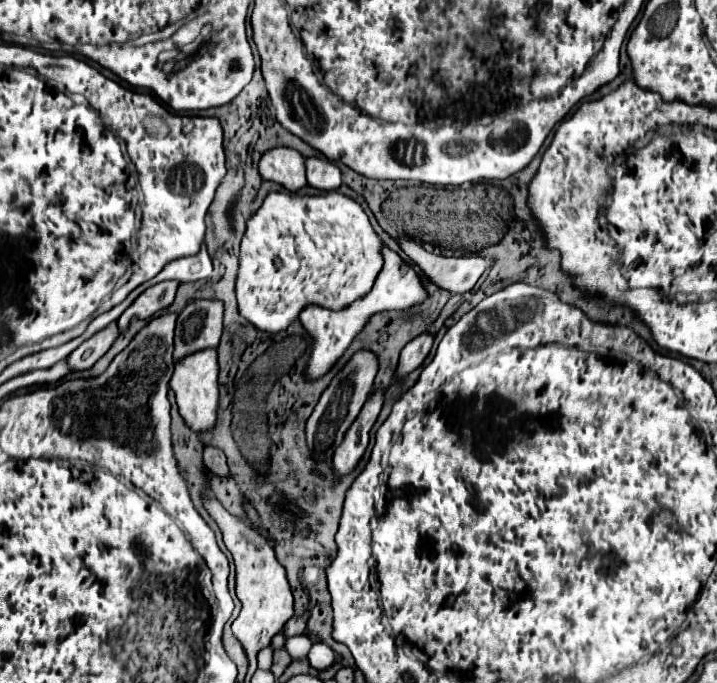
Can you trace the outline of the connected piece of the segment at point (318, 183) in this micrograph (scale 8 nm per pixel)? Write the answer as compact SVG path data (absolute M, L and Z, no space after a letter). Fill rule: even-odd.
M318 156L306 158L306 178L308 184L318 190L338 190L342 184L340 168L330 160Z

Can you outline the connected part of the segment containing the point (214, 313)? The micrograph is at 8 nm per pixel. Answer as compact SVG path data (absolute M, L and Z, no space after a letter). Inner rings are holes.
M196 300L188 304L176 322L174 334L174 360L182 360L206 348L216 348L222 334L222 312L220 300Z

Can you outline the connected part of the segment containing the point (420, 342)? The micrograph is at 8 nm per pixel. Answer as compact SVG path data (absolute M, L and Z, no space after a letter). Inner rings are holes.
M420 334L412 342L408 342L404 346L402 354L400 354L400 364L396 368L396 378L402 378L402 376L414 372L424 362L424 358L428 356L428 352L432 348L432 342L434 342L434 338L430 334Z

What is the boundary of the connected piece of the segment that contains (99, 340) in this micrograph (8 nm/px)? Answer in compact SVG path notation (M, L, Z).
M112 322L110 326L106 326L104 330L94 334L90 340L80 344L68 356L70 370L90 370L108 352L108 348L116 340L116 336L118 336L118 328L116 328L116 322Z

